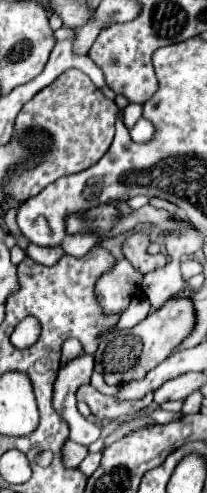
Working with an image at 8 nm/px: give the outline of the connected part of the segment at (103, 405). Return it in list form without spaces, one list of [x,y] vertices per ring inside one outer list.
[[[82,386],[76,398],[86,402],[98,420],[116,420],[120,416],[130,416],[138,410],[148,408],[154,400],[154,392],[148,392],[144,398],[138,400],[116,400],[112,396],[104,396],[94,386]]]

